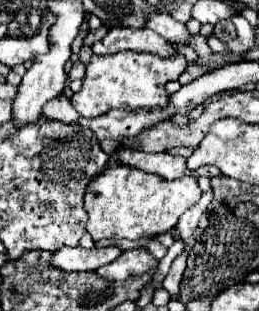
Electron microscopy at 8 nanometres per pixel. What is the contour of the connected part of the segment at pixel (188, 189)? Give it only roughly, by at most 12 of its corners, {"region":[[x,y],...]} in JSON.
{"region":[[130,165],[86,189],[94,241],[170,231],[202,193]]}

